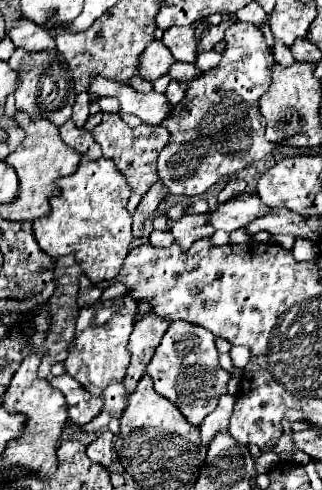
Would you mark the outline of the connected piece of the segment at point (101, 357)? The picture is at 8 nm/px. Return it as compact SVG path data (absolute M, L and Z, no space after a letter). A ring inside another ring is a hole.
M121 284L107 288L93 306L83 308L79 312L79 318L75 322L75 340L69 344L69 356L65 358L63 366L65 366L67 374L71 374L75 380L79 380L81 386L89 394L99 396L103 392L103 388L107 388L109 384L123 380L125 370L127 370L127 360L129 360L127 340L133 330L135 312L137 312L137 304L131 296L127 296L127 286L121 286ZM109 304L119 304L119 306L115 308L113 316L105 324L97 326L95 324L97 308L109 308Z

